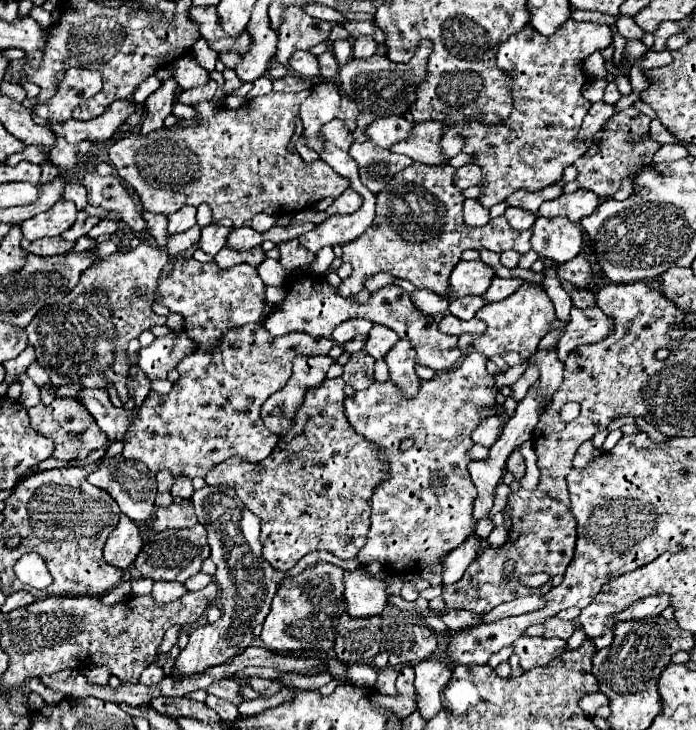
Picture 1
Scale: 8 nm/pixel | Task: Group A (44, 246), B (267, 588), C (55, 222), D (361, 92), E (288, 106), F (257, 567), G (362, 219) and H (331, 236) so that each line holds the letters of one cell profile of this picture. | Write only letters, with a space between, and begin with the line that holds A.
A
B F
C
D
E
G H

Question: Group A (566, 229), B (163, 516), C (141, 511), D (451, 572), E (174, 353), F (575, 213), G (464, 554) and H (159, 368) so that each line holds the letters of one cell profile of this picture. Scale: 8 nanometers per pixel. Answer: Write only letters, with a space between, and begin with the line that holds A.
A
B
C
D G
E H
F

